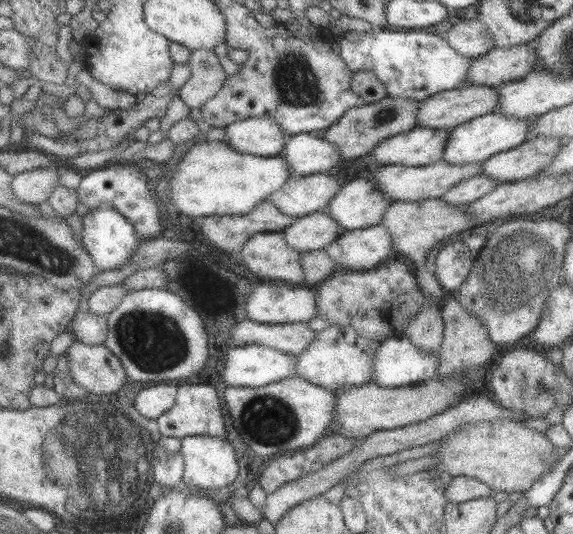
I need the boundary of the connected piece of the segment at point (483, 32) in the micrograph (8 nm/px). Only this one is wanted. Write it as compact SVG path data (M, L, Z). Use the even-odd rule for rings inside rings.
M478 18L464 19L441 32L452 49L471 59L484 55L494 46L493 37Z

